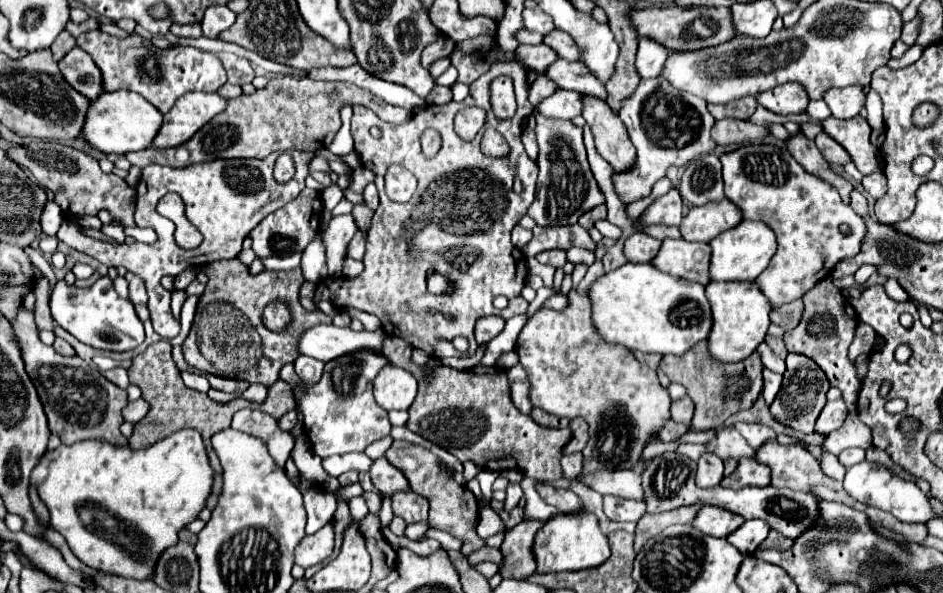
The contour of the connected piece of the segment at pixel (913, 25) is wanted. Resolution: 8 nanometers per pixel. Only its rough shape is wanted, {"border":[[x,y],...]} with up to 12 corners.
{"border":[[919,15],[903,25],[901,41],[913,45],[919,35]]}

